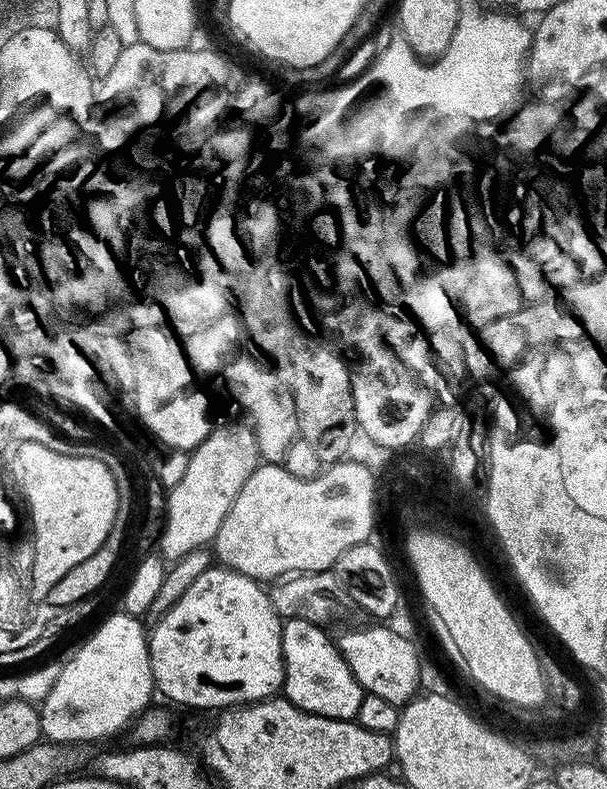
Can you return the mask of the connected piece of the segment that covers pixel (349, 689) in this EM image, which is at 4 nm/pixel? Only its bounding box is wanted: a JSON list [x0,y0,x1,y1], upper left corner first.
[280,618,366,721]

